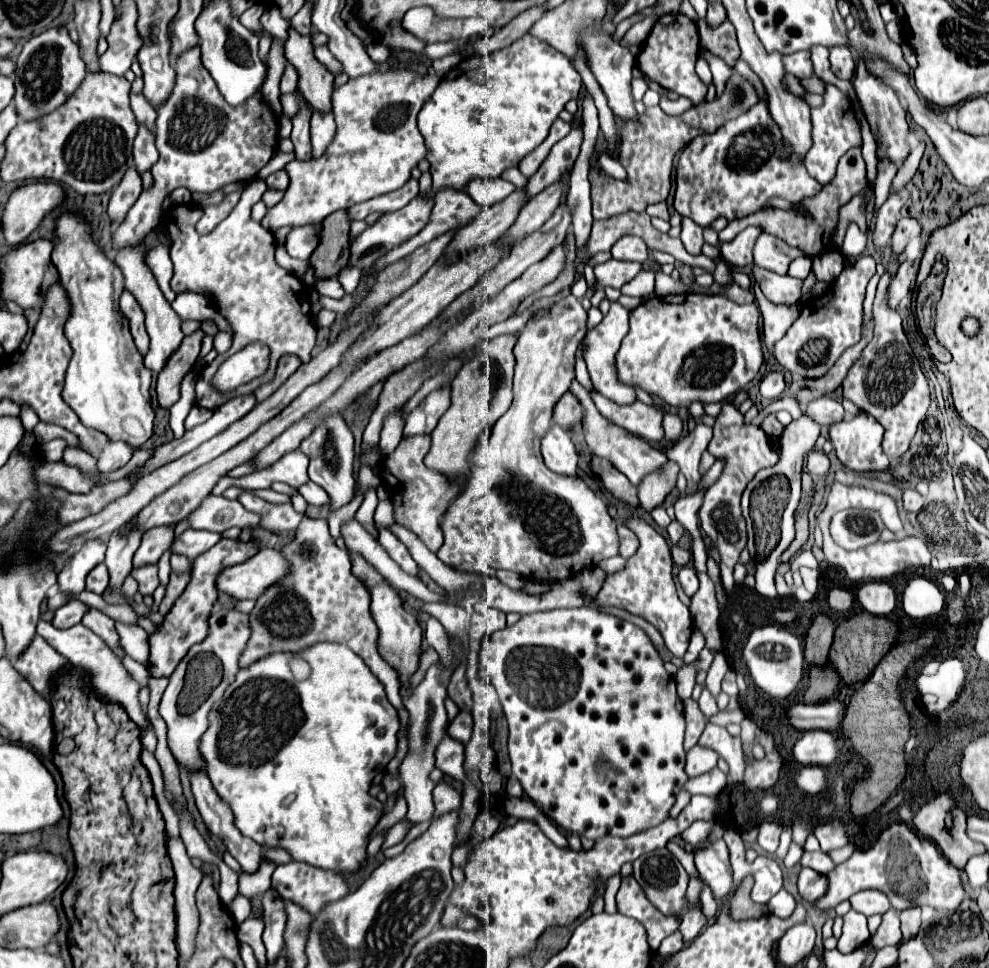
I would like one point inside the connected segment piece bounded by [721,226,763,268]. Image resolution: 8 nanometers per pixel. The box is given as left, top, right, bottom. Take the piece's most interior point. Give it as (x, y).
(739, 252)

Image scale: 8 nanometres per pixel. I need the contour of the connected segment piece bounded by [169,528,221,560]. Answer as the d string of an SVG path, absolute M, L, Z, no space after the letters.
M185 530L181 536L175 536L171 542L171 552L173 554L183 554L189 560L195 560L195 556L207 552L207 548L211 548L213 544L217 544L221 540L219 534L215 532L207 532L207 530Z

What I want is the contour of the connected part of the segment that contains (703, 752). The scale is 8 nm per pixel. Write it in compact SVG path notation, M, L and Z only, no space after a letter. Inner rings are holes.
M693 746L689 752L687 752L687 758L685 758L685 772L687 776L699 776L703 772L709 772L711 768L715 768L719 756L715 756L715 752L711 752L709 748L699 748L699 746Z

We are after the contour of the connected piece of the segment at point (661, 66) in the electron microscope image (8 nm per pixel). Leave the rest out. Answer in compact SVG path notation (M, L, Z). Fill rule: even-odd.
M667 14L657 20L653 30L649 32L645 46L641 46L641 52L637 54L637 68L647 76L651 82L657 82L665 90L671 90L679 96L687 96L693 100L693 104L701 104L707 94L707 86L699 80L695 72L695 62L699 56L699 32L697 24L687 18L685 14Z

